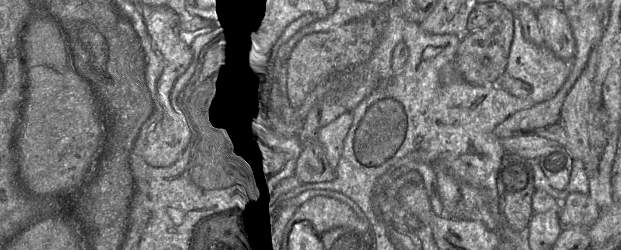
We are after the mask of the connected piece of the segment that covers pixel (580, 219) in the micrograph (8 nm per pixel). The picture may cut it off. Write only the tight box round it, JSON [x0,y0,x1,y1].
[558,193,601,228]

